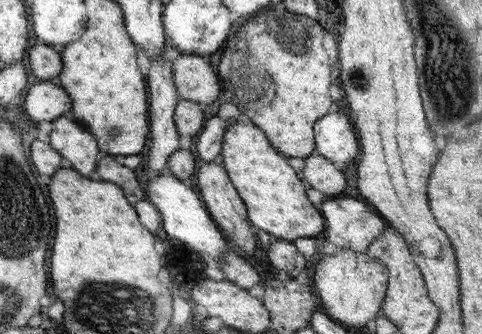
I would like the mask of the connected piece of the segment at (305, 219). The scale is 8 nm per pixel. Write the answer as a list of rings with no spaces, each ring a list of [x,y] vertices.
[[[232,120],[226,127],[222,137],[222,148],[219,160],[224,165],[229,180],[241,196],[242,201],[248,208],[248,218],[256,228],[261,228],[272,236],[272,244],[268,248],[268,258],[271,264],[283,270],[291,277],[296,277],[305,270],[307,259],[296,249],[293,242],[296,238],[315,238],[324,230],[324,217],[319,208],[314,207],[306,195],[307,186],[302,177],[291,165],[288,159],[281,155],[268,140],[265,132],[252,121],[248,124],[242,121]]]

